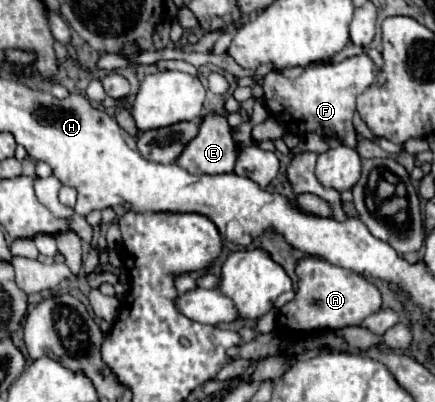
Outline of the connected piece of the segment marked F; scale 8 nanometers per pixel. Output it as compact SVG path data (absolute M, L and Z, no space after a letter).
M358 54L338 64L306 68L298 78L286 78L278 72L268 72L264 78L264 106L268 114L284 126L286 132L312 132L328 142L334 140L354 148L360 140L352 124L356 112L356 98L376 80L376 74L378 68L368 58L368 54Z

